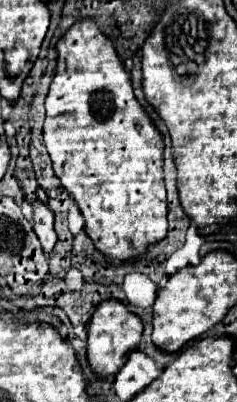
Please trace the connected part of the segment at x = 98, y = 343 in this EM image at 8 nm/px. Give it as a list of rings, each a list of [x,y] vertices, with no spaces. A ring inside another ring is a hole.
[[[107,299],[107,303],[99,303],[95,315],[91,317],[91,323],[87,325],[87,357],[91,369],[101,377],[115,375],[127,361],[127,353],[137,349],[141,333],[141,319],[135,313],[131,313],[125,303],[119,303],[117,299]]]

